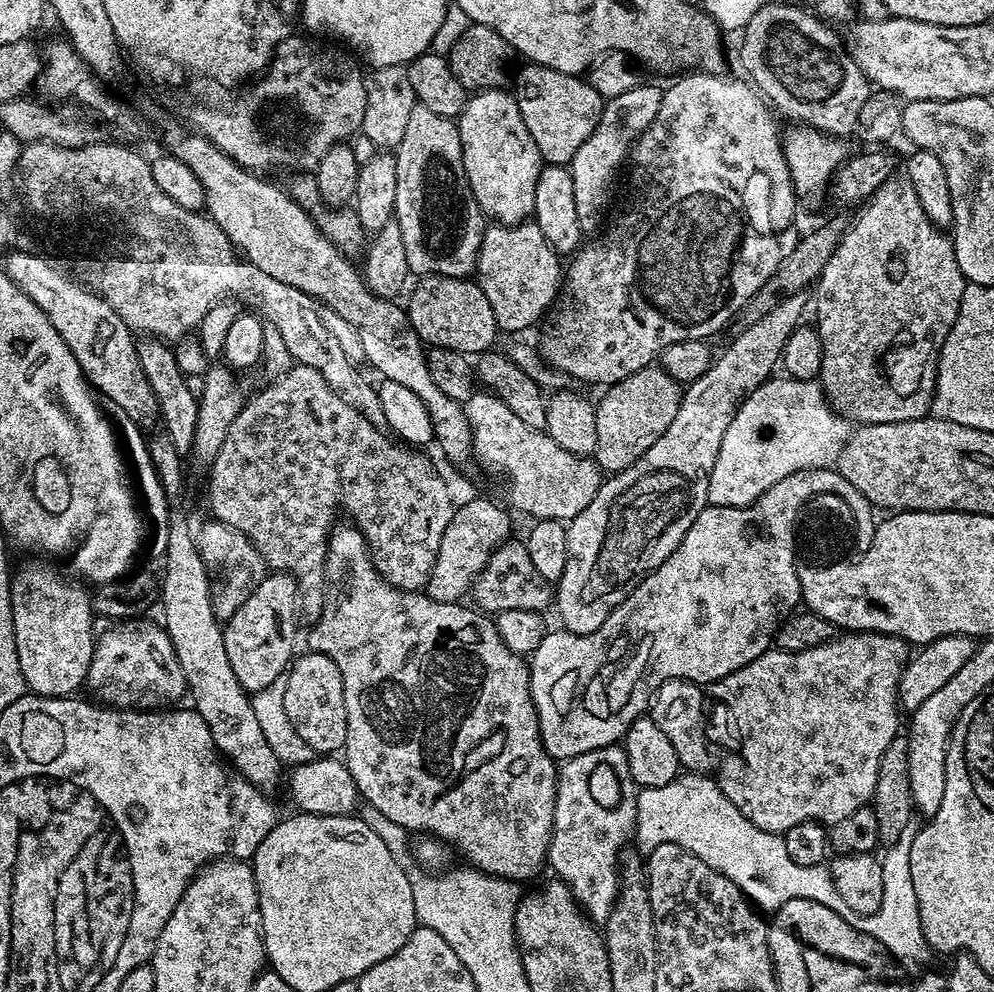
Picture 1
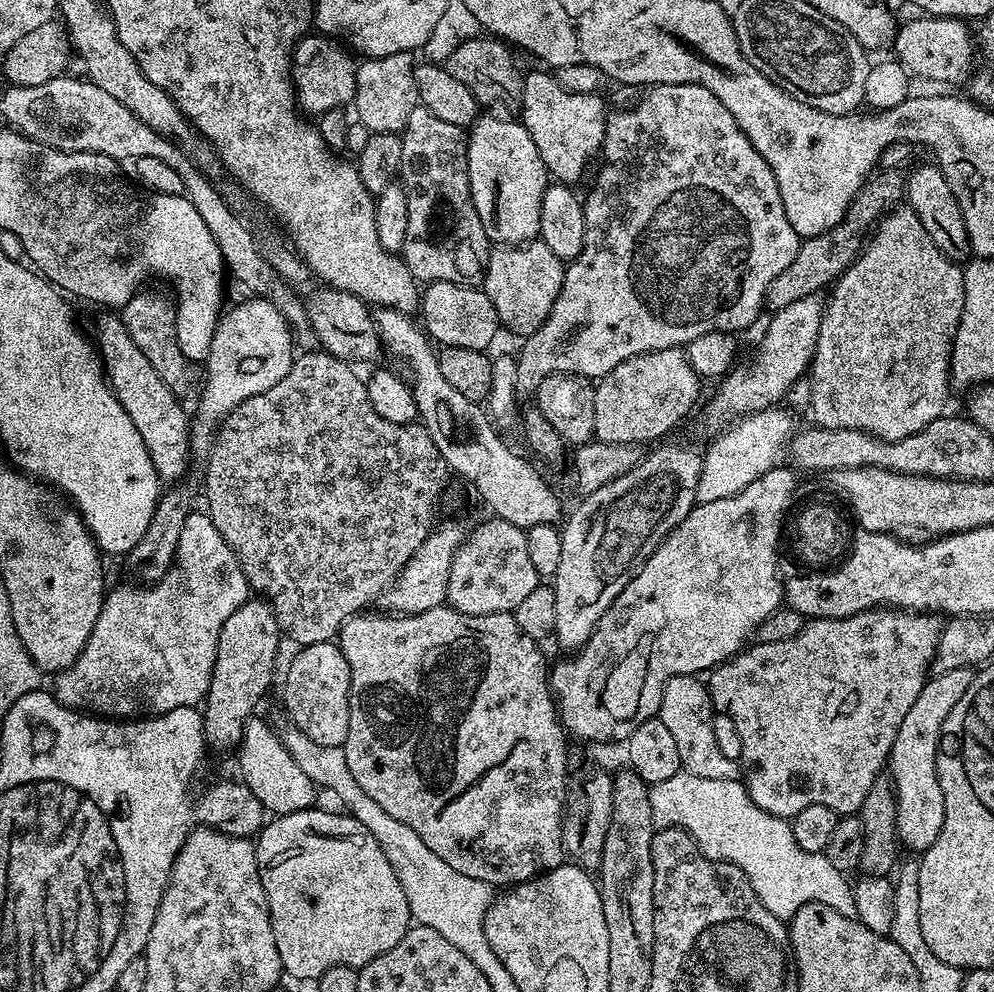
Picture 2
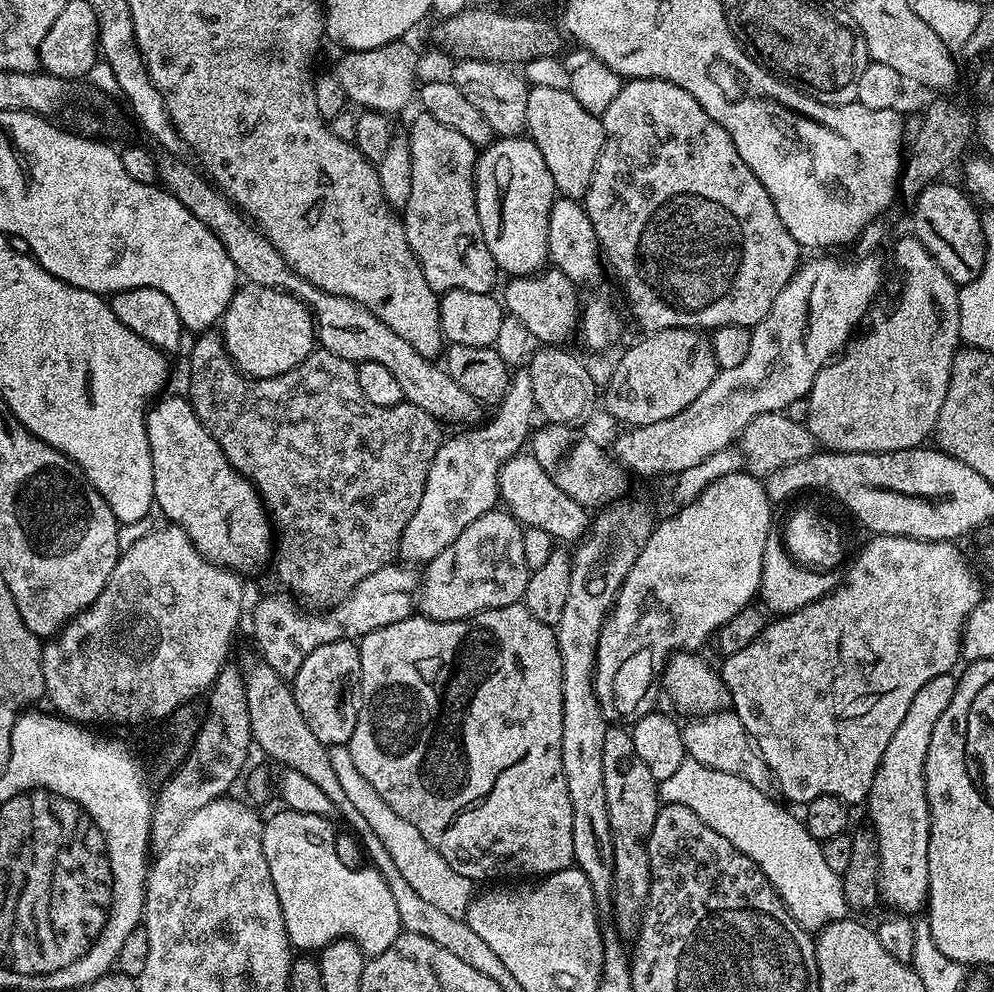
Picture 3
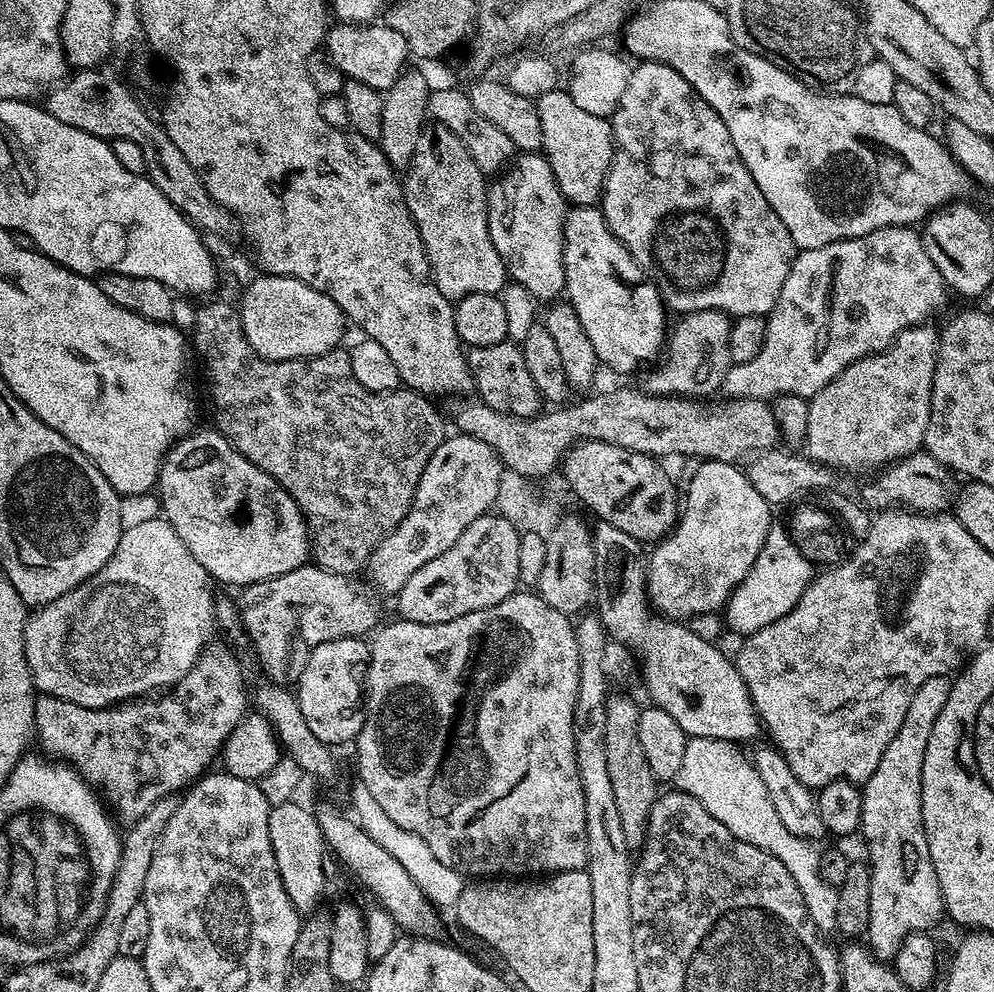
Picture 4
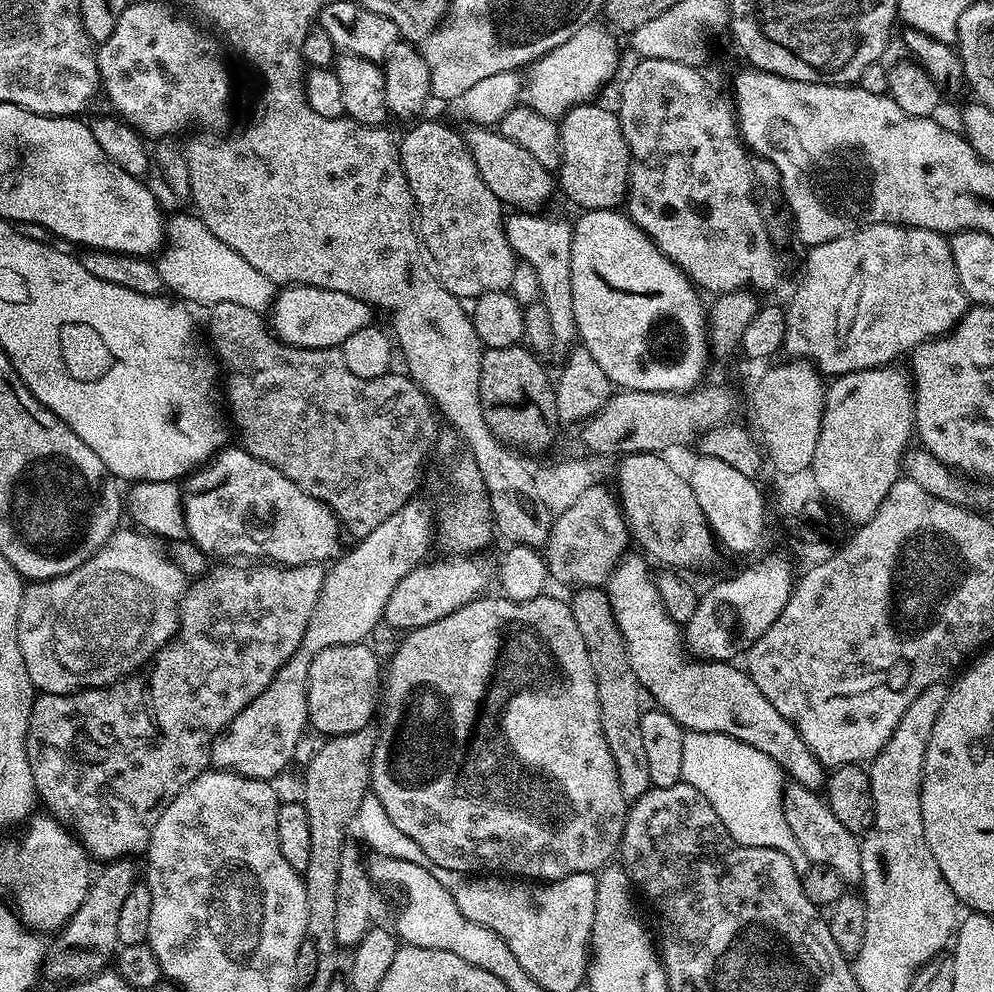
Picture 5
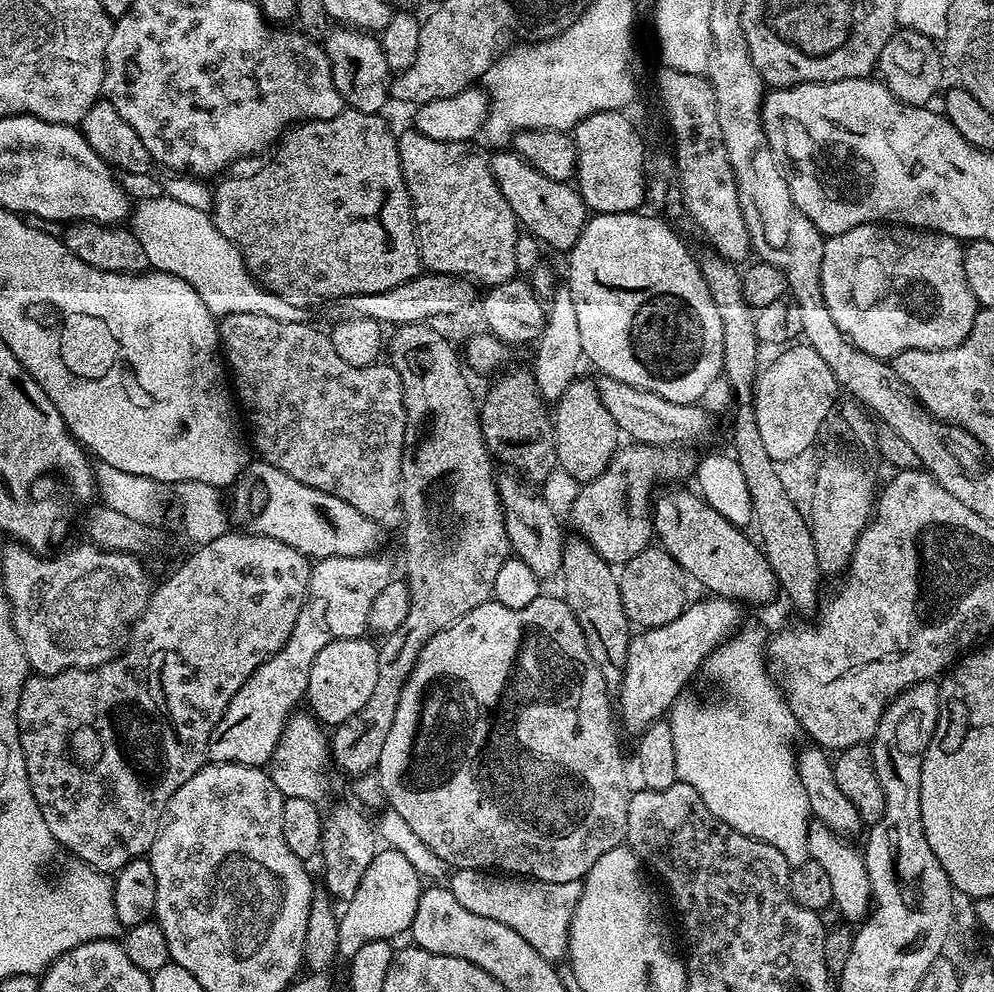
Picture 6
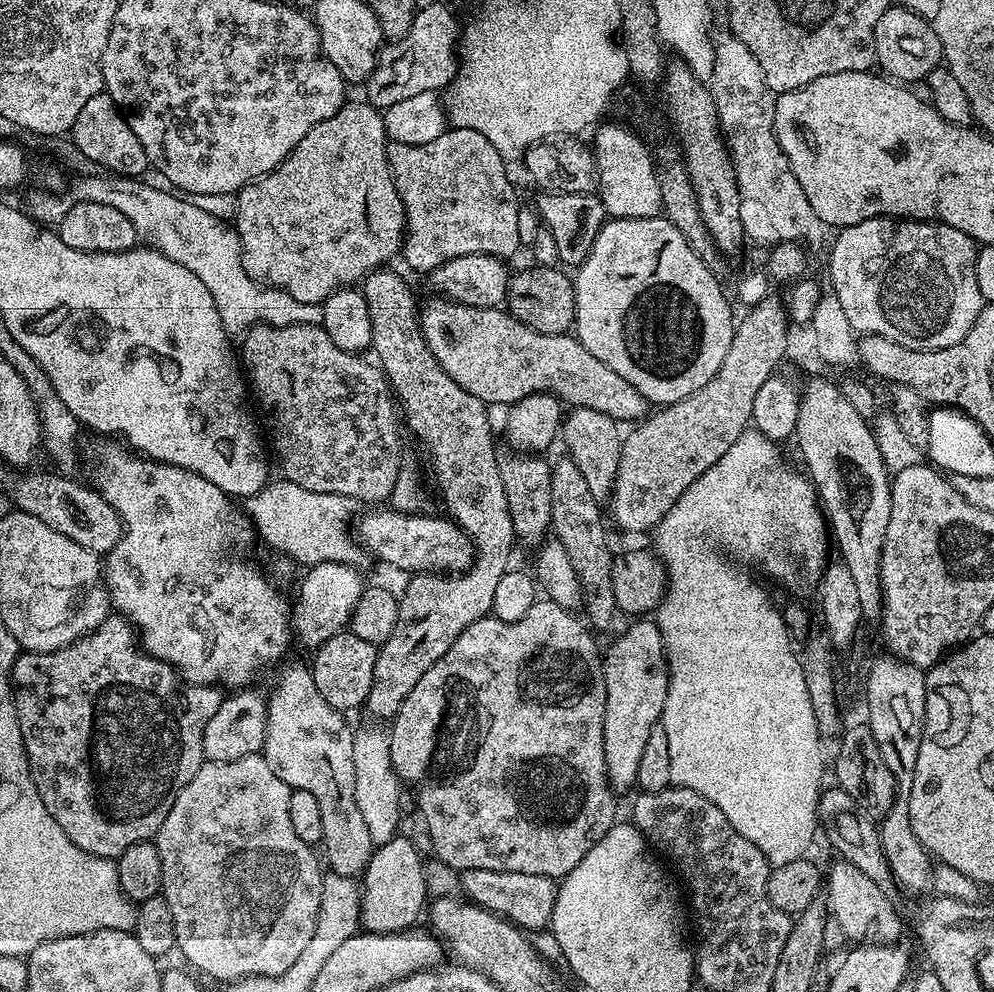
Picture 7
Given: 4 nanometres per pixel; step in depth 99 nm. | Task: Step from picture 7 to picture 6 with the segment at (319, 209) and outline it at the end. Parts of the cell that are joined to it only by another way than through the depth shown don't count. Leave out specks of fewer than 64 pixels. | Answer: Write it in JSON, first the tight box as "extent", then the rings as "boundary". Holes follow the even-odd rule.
{"extent":[210,107,421,310],"boundary":[[[345,107],[343,112],[339,112],[329,120],[305,120],[297,123],[289,127],[280,137],[271,153],[273,156],[257,172],[252,172],[249,176],[232,176],[229,180],[221,179],[219,181],[221,184],[213,190],[210,215],[212,221],[216,223],[216,228],[222,230],[222,234],[226,234],[230,242],[234,242],[253,280],[266,291],[273,292],[285,304],[307,310],[311,304],[316,304],[319,300],[339,302],[345,296],[378,294],[421,275],[420,245],[416,242],[416,222],[412,219],[412,199],[404,181],[402,162],[396,145],[398,136],[395,131],[392,133],[391,126],[383,120],[384,118],[383,115],[374,112],[359,112]]]}

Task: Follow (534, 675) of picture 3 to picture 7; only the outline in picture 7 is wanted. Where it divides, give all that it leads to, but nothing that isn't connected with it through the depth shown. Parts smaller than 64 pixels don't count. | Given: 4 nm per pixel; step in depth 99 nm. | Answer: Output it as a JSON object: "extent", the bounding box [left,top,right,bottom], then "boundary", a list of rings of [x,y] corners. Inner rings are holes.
{"extent":[388,598,617,882],"boundary":[[[547,598],[537,599],[530,610],[526,610],[518,622],[502,622],[491,614],[474,622],[418,678],[418,686],[406,694],[398,714],[390,722],[388,745],[392,771],[405,785],[412,784],[416,791],[416,804],[420,807],[420,816],[428,827],[428,836],[432,839],[435,859],[457,873],[466,870],[498,870],[514,874],[538,874],[548,876],[553,882],[568,876],[582,858],[617,823],[617,793],[608,783],[606,770],[606,750],[604,749],[604,723],[606,722],[606,678],[601,649],[596,649],[596,640],[591,636],[589,625],[575,611],[558,606]]]}

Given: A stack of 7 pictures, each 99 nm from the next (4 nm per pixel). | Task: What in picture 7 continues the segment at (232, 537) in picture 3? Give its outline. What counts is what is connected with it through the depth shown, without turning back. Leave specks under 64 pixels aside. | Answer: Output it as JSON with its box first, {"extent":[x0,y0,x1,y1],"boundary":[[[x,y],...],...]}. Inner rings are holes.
{"extent":[354,510,474,574],"boundary":[[[368,510],[361,518],[360,525],[354,528],[355,539],[367,555],[369,552],[382,563],[392,568],[401,568],[407,574],[459,574],[471,568],[474,559],[472,542],[451,519],[407,514],[399,510],[376,511],[380,510]]]}

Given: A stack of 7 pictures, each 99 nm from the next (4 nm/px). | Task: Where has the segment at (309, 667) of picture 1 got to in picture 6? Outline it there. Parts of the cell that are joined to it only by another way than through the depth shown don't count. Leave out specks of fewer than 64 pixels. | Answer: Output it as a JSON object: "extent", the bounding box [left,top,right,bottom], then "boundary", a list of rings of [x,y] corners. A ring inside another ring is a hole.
{"extent":[307,636,378,726],"boundary":[[[355,636],[345,640],[330,642],[324,647],[318,658],[314,658],[314,666],[310,666],[310,682],[308,683],[307,707],[324,726],[335,726],[346,722],[346,718],[354,718],[366,706],[370,694],[374,691],[374,682],[378,679],[378,648],[368,638]]]}

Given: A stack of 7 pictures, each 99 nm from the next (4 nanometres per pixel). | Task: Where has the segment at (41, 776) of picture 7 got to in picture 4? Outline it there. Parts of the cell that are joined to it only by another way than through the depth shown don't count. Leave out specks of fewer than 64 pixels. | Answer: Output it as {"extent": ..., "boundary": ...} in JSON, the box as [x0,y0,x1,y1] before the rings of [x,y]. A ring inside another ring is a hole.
{"extent":[34,562,381,822],"boundary":[[[309,562],[298,570],[290,570],[290,574],[254,582],[241,591],[241,620],[269,681],[283,686],[289,683],[287,680],[299,681],[314,646],[347,636],[367,637],[367,632],[381,623],[377,593],[367,583],[358,581]],[[216,642],[205,648],[190,674],[159,698],[137,698],[114,704],[111,708],[87,708],[57,696],[37,695],[34,706],[35,739],[40,739],[41,746],[49,752],[45,753],[53,761],[67,762],[89,784],[102,792],[104,788],[103,795],[117,821],[131,822],[142,818],[154,802],[179,793],[179,788],[187,789],[205,775],[213,767],[212,759],[221,755],[228,735],[249,715],[250,692],[244,689],[244,672],[236,661],[237,653],[221,644]]]}

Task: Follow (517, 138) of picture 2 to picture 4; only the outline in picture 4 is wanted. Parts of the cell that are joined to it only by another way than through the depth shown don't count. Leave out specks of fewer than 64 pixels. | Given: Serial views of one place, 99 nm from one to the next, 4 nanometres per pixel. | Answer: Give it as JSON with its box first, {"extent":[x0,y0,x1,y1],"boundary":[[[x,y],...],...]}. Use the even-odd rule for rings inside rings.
{"extent":[488,152,568,302],"boundary":[[[540,152],[517,155],[507,171],[491,181],[488,190],[490,242],[494,242],[494,250],[498,250],[509,277],[516,284],[526,286],[528,295],[538,302],[559,301],[564,292],[564,217],[568,210],[548,157]]]}

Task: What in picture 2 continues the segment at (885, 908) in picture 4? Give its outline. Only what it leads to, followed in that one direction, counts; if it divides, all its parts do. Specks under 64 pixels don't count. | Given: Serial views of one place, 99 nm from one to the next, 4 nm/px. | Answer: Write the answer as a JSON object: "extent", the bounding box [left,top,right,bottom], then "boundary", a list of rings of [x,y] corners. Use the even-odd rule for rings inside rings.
{"extent":[886,668,973,854],"boundary":[[[966,668],[946,670],[935,673],[922,686],[914,706],[910,706],[902,726],[898,726],[898,738],[894,738],[892,752],[886,761],[887,771],[896,787],[896,834],[901,845],[904,844],[915,854],[923,854],[938,838],[944,821],[942,786],[938,782],[936,769],[936,743],[940,741],[942,722],[954,710],[958,698],[966,694],[973,673]]]}

